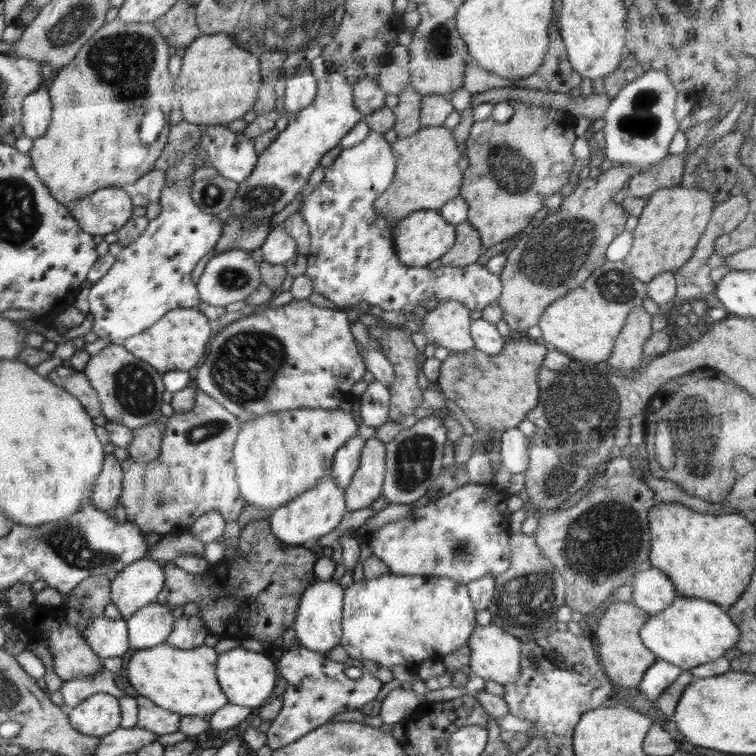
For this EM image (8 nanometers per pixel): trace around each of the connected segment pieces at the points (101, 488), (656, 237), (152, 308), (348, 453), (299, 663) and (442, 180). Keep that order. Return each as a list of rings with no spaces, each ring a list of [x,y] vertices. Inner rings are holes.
[[[113,453],[107,456],[104,468],[98,480],[90,501],[97,509],[113,512],[122,492],[123,468]]]
[[[676,185],[672,188],[660,189],[651,194],[642,214],[638,217],[638,225],[631,232],[633,244],[626,259],[623,260],[632,271],[632,275],[647,284],[654,276],[658,276],[662,272],[674,273],[678,268],[684,267],[688,259],[692,258],[698,241],[700,241],[702,233],[706,230],[715,203],[714,197],[709,192],[697,187],[684,188],[681,185]]]
[[[195,147],[189,150],[172,168],[166,170],[165,185],[158,202],[161,206],[160,214],[150,220],[136,241],[116,256],[116,262],[112,264],[112,268],[98,282],[89,285],[89,314],[94,315],[91,329],[98,338],[109,338],[111,342],[122,341],[152,326],[170,310],[181,307],[198,308],[198,305],[201,304],[197,284],[192,281],[192,271],[199,260],[215,248],[216,241],[220,240],[220,236],[222,236],[223,222],[216,217],[217,214],[204,212],[192,200],[190,194],[194,182],[188,183],[188,177],[196,170],[194,168],[196,155]]]
[[[359,435],[353,436],[340,450],[336,451],[330,475],[340,488],[345,489],[350,484],[359,467],[361,450],[364,448],[365,441]]]
[[[300,643],[294,644],[284,650],[277,663],[279,676],[284,678],[288,685],[281,694],[282,705],[277,716],[271,721],[270,728],[265,734],[266,745],[276,751],[292,742],[296,742],[308,732],[319,728],[329,722],[334,716],[346,710],[362,708],[364,704],[374,700],[383,683],[371,671],[366,669],[363,661],[349,657],[344,662],[328,659],[322,653],[308,650]],[[357,666],[362,670],[358,679],[350,679],[344,674],[346,668]]]
[[[444,126],[424,127],[391,144],[396,170],[386,190],[373,202],[378,216],[398,221],[419,210],[436,211],[459,196],[463,171],[458,169],[457,162],[463,155],[451,131]]]

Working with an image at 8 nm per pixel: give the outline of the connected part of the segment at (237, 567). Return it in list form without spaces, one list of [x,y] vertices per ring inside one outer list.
[[[262,519],[248,523],[241,529],[239,547],[236,550],[236,562],[223,560],[212,565],[204,574],[192,574],[176,564],[163,564],[165,583],[157,596],[156,602],[169,606],[172,610],[195,602],[199,607],[199,616],[209,634],[219,639],[232,640],[256,639],[262,644],[280,643],[282,633],[295,621],[299,600],[303,592],[318,581],[314,575],[314,564],[318,555],[312,547],[280,543],[271,531],[269,520]]]

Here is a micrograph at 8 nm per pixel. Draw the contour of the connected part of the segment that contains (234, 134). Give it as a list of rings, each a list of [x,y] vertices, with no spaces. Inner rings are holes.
[[[226,124],[207,125],[202,128],[198,147],[206,150],[210,162],[223,177],[237,183],[244,182],[256,166],[258,155],[253,139]]]

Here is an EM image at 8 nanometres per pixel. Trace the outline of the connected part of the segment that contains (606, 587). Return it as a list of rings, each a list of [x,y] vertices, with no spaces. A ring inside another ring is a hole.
[[[629,456],[610,459],[600,480],[591,482],[590,490],[569,509],[557,509],[540,516],[538,529],[533,532],[536,544],[561,574],[565,584],[564,603],[573,610],[588,614],[595,612],[603,600],[619,587],[628,583],[633,576],[647,566],[651,541],[649,539],[648,513],[654,505],[654,492],[643,486],[643,481],[635,475],[633,460]]]

